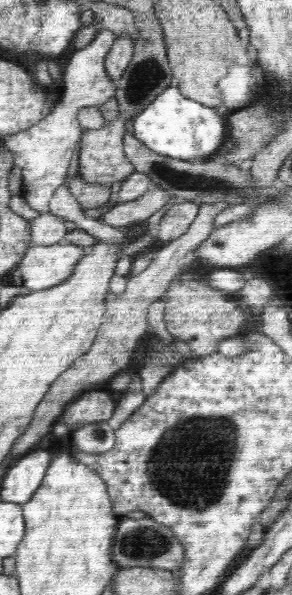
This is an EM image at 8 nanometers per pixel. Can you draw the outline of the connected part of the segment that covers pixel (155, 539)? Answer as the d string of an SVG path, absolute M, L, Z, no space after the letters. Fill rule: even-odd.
M120 516L114 536L114 563L118 568L162 569L172 572L182 570L184 566L184 547L174 538L175 534L163 524L156 522L152 517L132 519Z

